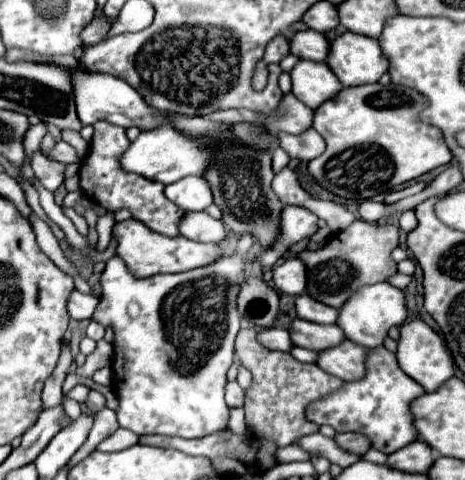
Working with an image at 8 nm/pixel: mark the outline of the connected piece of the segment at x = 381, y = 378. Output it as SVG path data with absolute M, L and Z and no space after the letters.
M376 347L368 351L366 377L354 383L344 383L342 391L336 391L326 399L312 403L308 407L308 421L314 421L318 425L332 425L338 433L342 431L364 433L372 441L374 449L380 449L390 455L418 439L410 403L424 393L426 391L400 369L394 353L390 353L386 347Z

